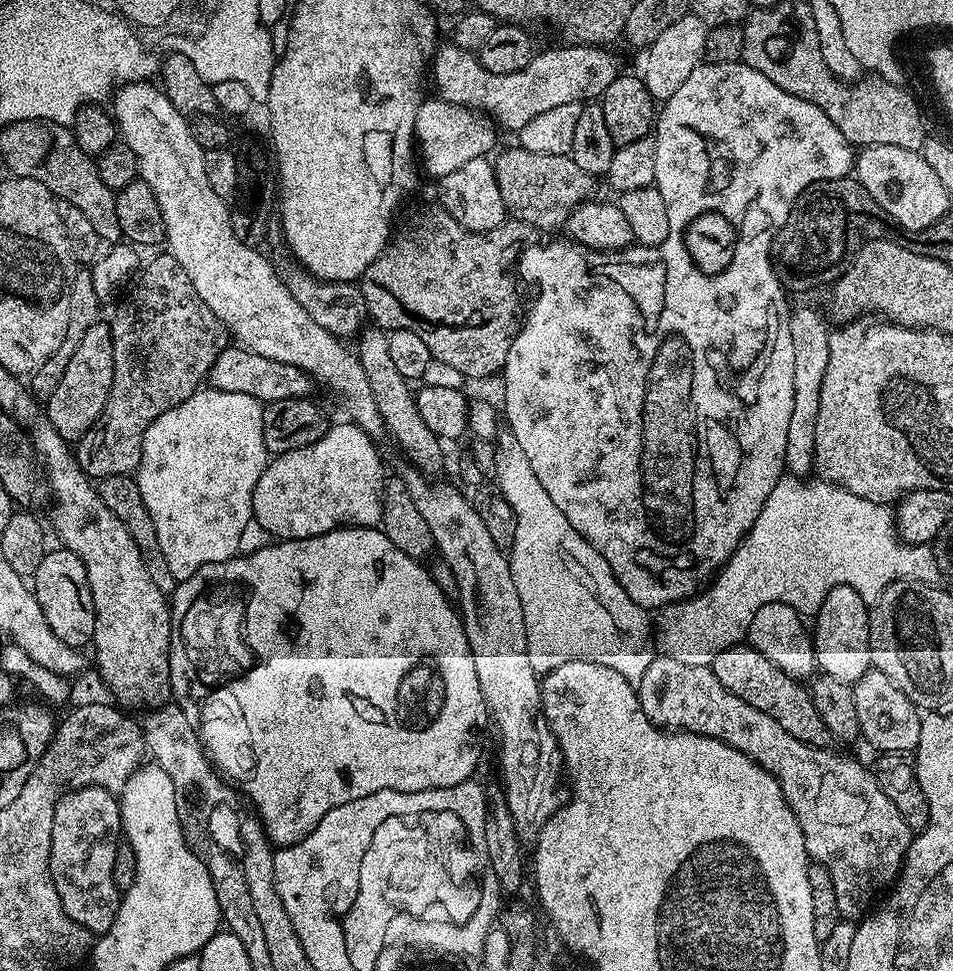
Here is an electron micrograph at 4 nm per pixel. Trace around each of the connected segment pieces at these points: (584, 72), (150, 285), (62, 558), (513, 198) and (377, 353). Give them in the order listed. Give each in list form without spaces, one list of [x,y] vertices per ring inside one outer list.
[[[451,42],[441,43],[436,55],[430,61],[430,80],[436,83],[439,99],[448,104],[460,104],[463,108],[471,108],[480,114],[489,114],[501,129],[509,128],[512,134],[519,133],[526,122],[538,118],[538,114],[546,114],[546,110],[554,110],[554,106],[566,106],[566,102],[596,102],[603,96],[606,86],[621,75],[622,68],[616,65],[616,60],[610,53],[604,52],[600,46],[585,46],[568,44],[564,48],[548,48],[545,52],[537,51],[522,70],[514,70],[514,74],[490,74],[483,68],[477,53],[467,52]]]
[[[170,254],[163,255],[156,256],[149,264],[147,261],[143,265],[135,281],[136,289],[135,284],[131,289],[132,297],[110,319],[114,342],[114,382],[110,386],[110,394],[106,398],[102,414],[74,448],[75,458],[81,468],[104,468],[104,476],[127,476],[135,473],[142,458],[142,438],[150,422],[200,391],[209,379],[218,354],[222,354],[222,350],[230,344],[228,329],[214,314],[214,310],[210,310],[210,306],[206,306],[206,302],[198,298],[198,290],[194,290],[194,282],[190,282],[186,270],[182,270],[182,266],[178,266],[178,262]]]
[[[53,547],[45,553],[36,572],[30,577],[30,587],[36,593],[42,614],[46,614],[46,622],[50,622],[50,630],[54,630],[54,634],[62,642],[66,642],[66,646],[77,650],[87,649],[94,634],[94,594],[90,594],[90,578],[86,578],[86,566],[82,566],[82,558],[78,558],[78,554],[74,554],[69,548]]]
[[[513,146],[506,149],[500,157],[495,157],[494,167],[498,190],[502,190],[505,213],[529,229],[563,229],[572,211],[594,196],[593,176],[586,174],[586,170],[582,170],[582,166],[578,166],[578,162],[574,162],[571,155],[534,154],[534,150]]]
[[[368,326],[359,333],[356,342],[357,344],[354,344],[356,357],[360,359],[362,371],[366,374],[366,382],[370,382],[370,390],[374,394],[374,400],[378,402],[378,410],[382,414],[389,435],[392,434],[400,443],[401,450],[413,460],[409,461],[419,471],[425,474],[442,471],[444,468],[444,452],[440,449],[442,441],[434,434],[434,430],[430,430],[430,426],[426,426],[426,422],[422,422],[413,385],[405,376],[398,374],[398,369],[390,359],[388,332],[382,328]]]

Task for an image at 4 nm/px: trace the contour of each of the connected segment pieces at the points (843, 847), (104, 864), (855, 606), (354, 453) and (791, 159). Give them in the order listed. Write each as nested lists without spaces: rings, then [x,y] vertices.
[[[657,655],[638,682],[638,695],[646,718],[650,718],[655,728],[693,732],[726,742],[734,746],[734,750],[749,756],[780,782],[782,794],[794,818],[798,818],[798,826],[802,826],[802,838],[809,857],[815,863],[826,866],[826,870],[830,870],[830,878],[834,878],[838,910],[845,921],[863,917],[873,907],[872,899],[883,888],[891,889],[895,885],[914,833],[898,806],[894,806],[894,802],[882,794],[871,767],[863,768],[856,760],[835,756],[832,750],[813,748],[794,738],[794,734],[786,734],[786,730],[782,730],[782,726],[778,726],[770,714],[742,702],[738,694],[726,690],[709,666],[682,666],[682,662],[674,662],[674,658]]]
[[[88,784],[85,788],[65,791],[54,810],[54,830],[50,830],[50,874],[58,898],[62,898],[62,910],[93,934],[102,934],[114,926],[114,914],[118,914],[122,895],[114,882],[114,854],[122,842],[120,827],[120,801],[117,793]]]
[[[837,584],[822,602],[819,612],[815,613],[814,647],[816,667],[821,673],[834,678],[839,684],[854,685],[862,674],[872,667],[870,642],[868,641],[868,614],[870,608],[863,598],[845,584]]]
[[[333,423],[328,433],[318,438],[318,442],[269,459],[268,465],[264,467],[262,478],[258,478],[254,486],[252,515],[262,525],[262,530],[266,530],[277,541],[321,536],[345,526],[370,528],[379,525],[386,483],[380,456],[372,445],[375,444],[373,437],[363,432],[357,424],[343,423]]]
[[[735,60],[700,63],[694,70],[694,74],[690,74],[690,78],[686,78],[686,82],[682,82],[681,88],[669,100],[663,101],[654,125],[654,139],[656,141],[656,161],[654,162],[656,182],[654,186],[662,194],[662,198],[666,198],[670,214],[670,234],[666,238],[666,242],[653,248],[629,246],[620,252],[596,252],[592,248],[583,248],[571,238],[552,240],[549,244],[536,244],[533,248],[525,247],[518,261],[518,276],[521,281],[536,280],[536,297],[533,298],[532,305],[529,308],[527,305],[526,311],[523,313],[520,332],[510,346],[510,354],[506,358],[502,373],[502,379],[504,379],[502,416],[505,421],[508,419],[508,424],[512,427],[511,439],[522,450],[522,454],[526,454],[526,462],[530,462],[530,470],[534,470],[534,474],[538,478],[538,482],[542,482],[546,494],[550,494],[554,506],[558,506],[558,510],[562,510],[562,514],[566,514],[570,526],[574,526],[574,530],[578,530],[578,534],[586,537],[594,546],[594,550],[598,550],[598,554],[602,554],[602,558],[606,558],[606,562],[610,566],[614,578],[622,586],[622,590],[626,590],[626,594],[630,594],[630,598],[634,602],[638,602],[638,606],[649,610],[659,610],[678,600],[687,600],[688,597],[695,596],[701,588],[705,587],[734,554],[734,550],[744,540],[745,534],[754,526],[758,514],[762,514],[762,506],[766,502],[766,498],[770,498],[770,490],[774,490],[780,477],[785,475],[786,433],[790,431],[790,414],[794,410],[794,346],[790,342],[790,322],[788,321],[790,307],[788,308],[788,300],[784,297],[786,289],[776,276],[776,271],[772,269],[772,241],[775,240],[779,228],[786,222],[790,210],[796,205],[796,200],[810,185],[823,180],[843,180],[854,168],[853,145],[849,144],[842,134],[842,130],[838,130],[838,126],[834,126],[834,122],[830,122],[830,118],[826,118],[826,114],[821,108],[794,94],[786,94],[786,90],[774,86],[774,82],[770,82],[770,78],[766,78],[766,74],[754,70],[749,64]]]

